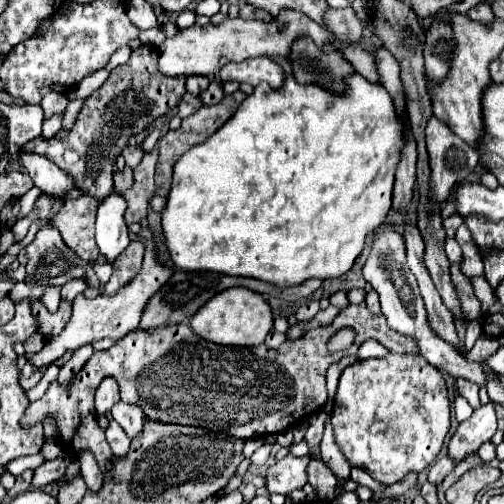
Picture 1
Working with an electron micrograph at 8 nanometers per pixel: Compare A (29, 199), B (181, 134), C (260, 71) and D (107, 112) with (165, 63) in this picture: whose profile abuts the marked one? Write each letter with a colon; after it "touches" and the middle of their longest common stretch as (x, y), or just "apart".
A: apart
B: apart
C: touches (244, 59)
D: touches (161, 72)

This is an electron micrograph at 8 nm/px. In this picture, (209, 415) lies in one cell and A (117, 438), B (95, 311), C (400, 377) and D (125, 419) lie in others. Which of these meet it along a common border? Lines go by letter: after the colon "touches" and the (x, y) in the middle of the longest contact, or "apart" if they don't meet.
A: touches (108, 444)
B: touches (127, 334)
C: touches (403, 352)
D: touches (136, 404)

